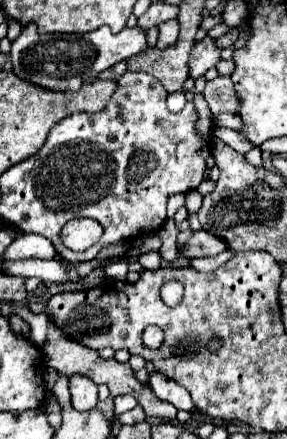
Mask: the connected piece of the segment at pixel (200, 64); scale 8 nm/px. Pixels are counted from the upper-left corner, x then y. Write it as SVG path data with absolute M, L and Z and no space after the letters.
M210 36L196 42L190 52L190 78L196 80L198 76L204 76L206 70L214 68L220 62L220 52L216 40Z

